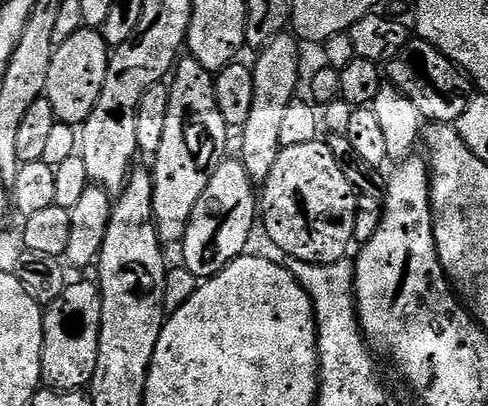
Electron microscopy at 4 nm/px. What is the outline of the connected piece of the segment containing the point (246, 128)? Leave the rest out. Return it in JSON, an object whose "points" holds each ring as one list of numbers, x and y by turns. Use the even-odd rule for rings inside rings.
{"points":[[293,35,277,36,257,53,258,61,252,64,255,89,248,120,240,128,244,136,244,150,240,159,244,170,248,170,251,180,258,186,266,183,268,174,272,174,272,166,276,166,278,153,283,149,280,121,288,106,296,99,297,92,294,91,298,88,298,47,299,41]]}

